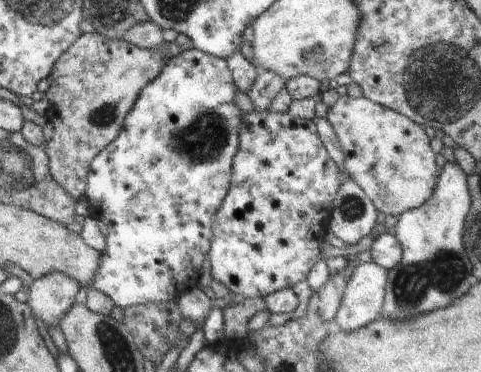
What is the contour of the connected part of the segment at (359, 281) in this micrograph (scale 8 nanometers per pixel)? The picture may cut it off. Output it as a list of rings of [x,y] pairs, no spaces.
[[[373,261],[359,263],[348,280],[335,315],[342,331],[353,332],[371,324],[382,312],[388,270]]]

